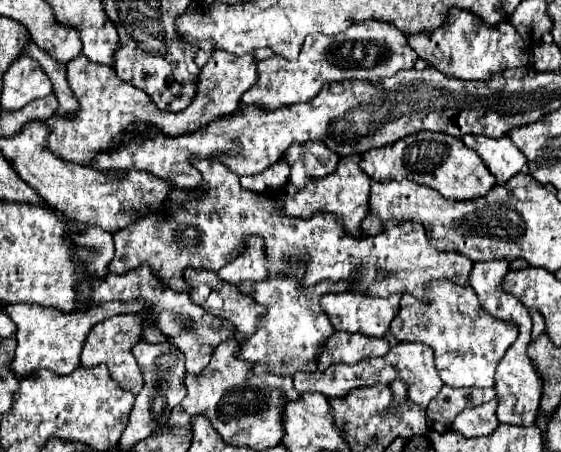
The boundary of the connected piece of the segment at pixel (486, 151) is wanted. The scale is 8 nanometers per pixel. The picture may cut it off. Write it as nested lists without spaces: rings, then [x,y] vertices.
[[[467,134],[463,136],[463,142],[479,152],[491,174],[497,178],[497,184],[505,184],[511,176],[521,172],[527,164],[525,154],[511,142],[509,136],[505,138],[487,138],[487,136],[475,136]]]

